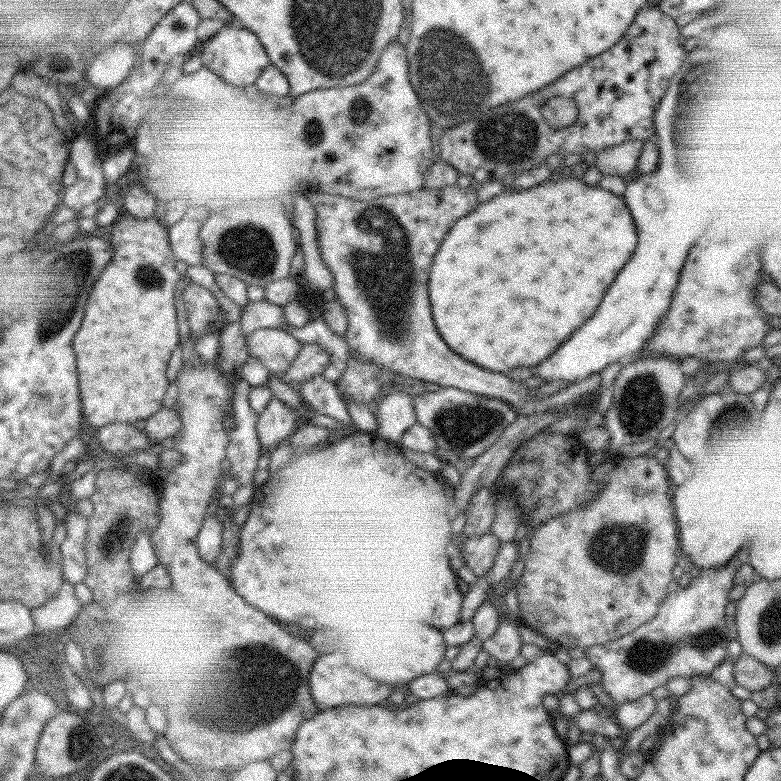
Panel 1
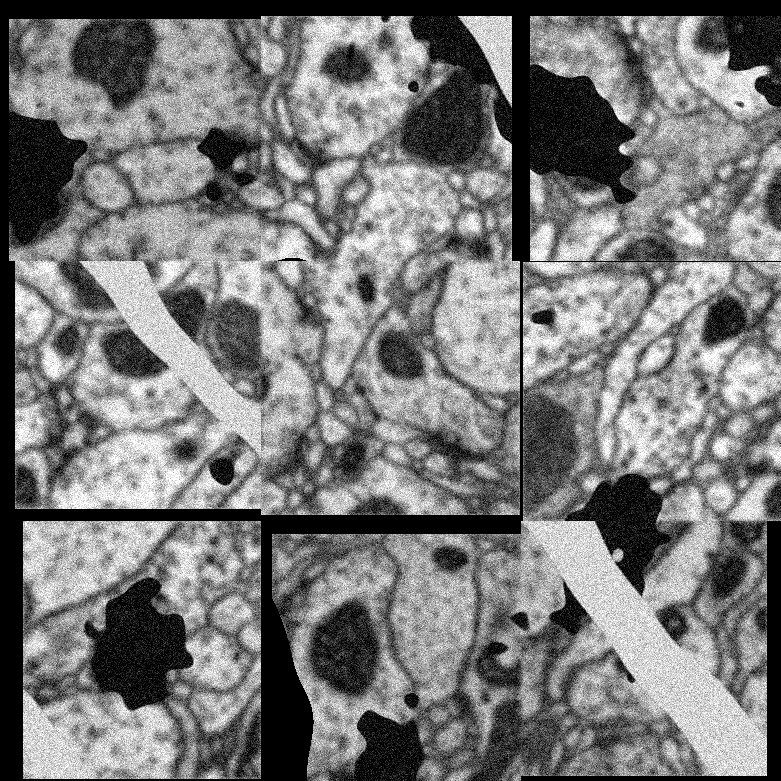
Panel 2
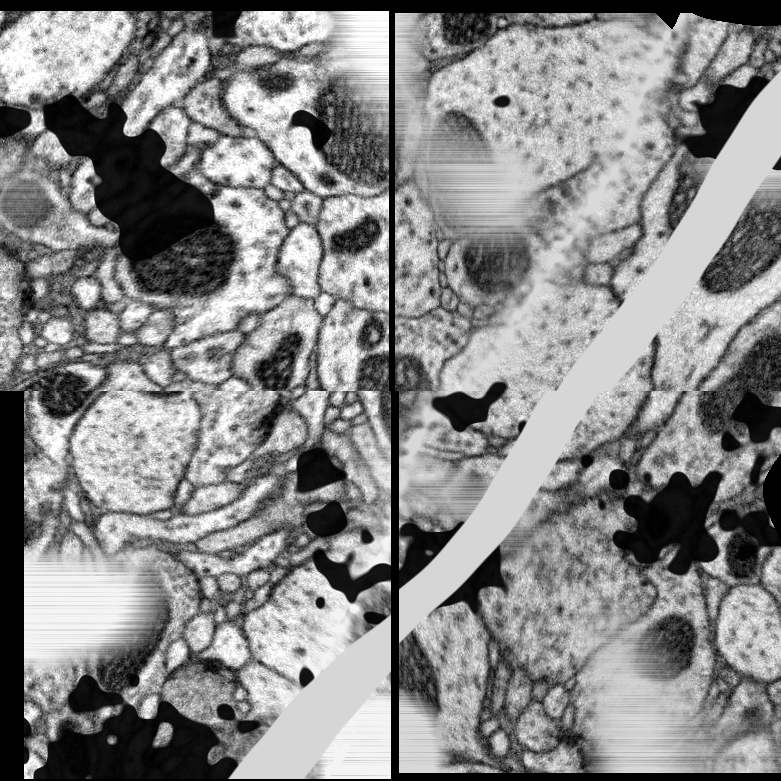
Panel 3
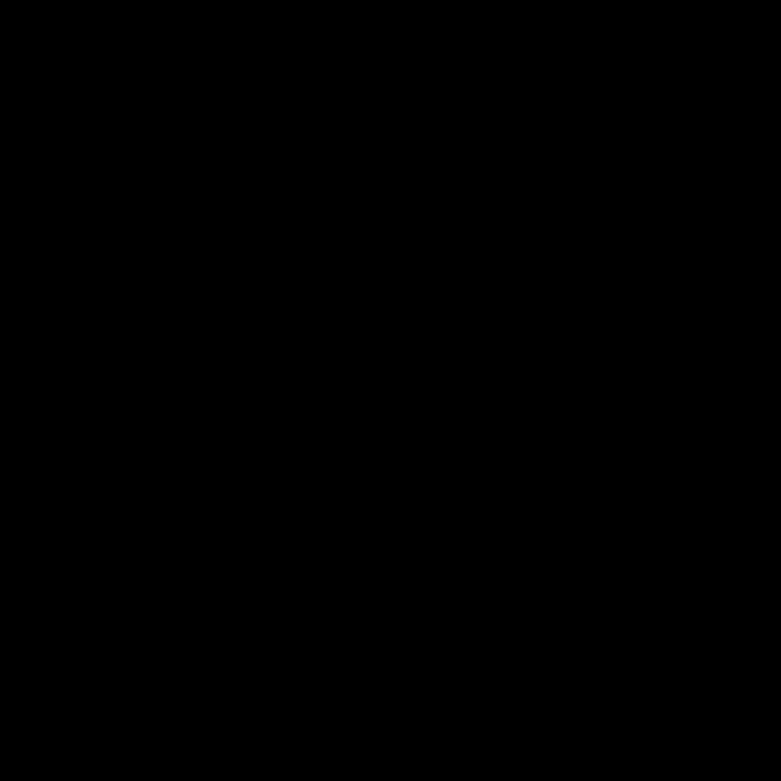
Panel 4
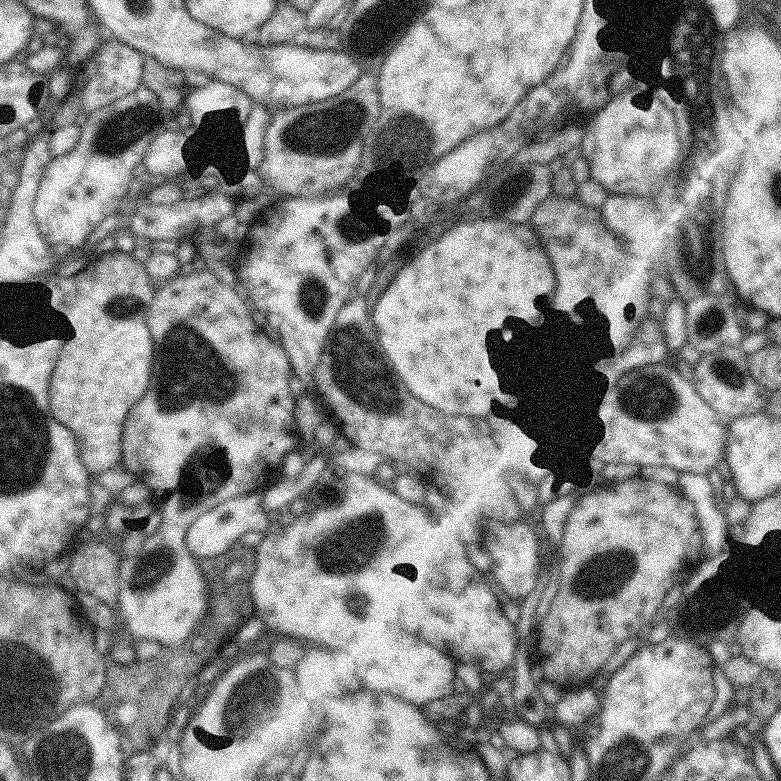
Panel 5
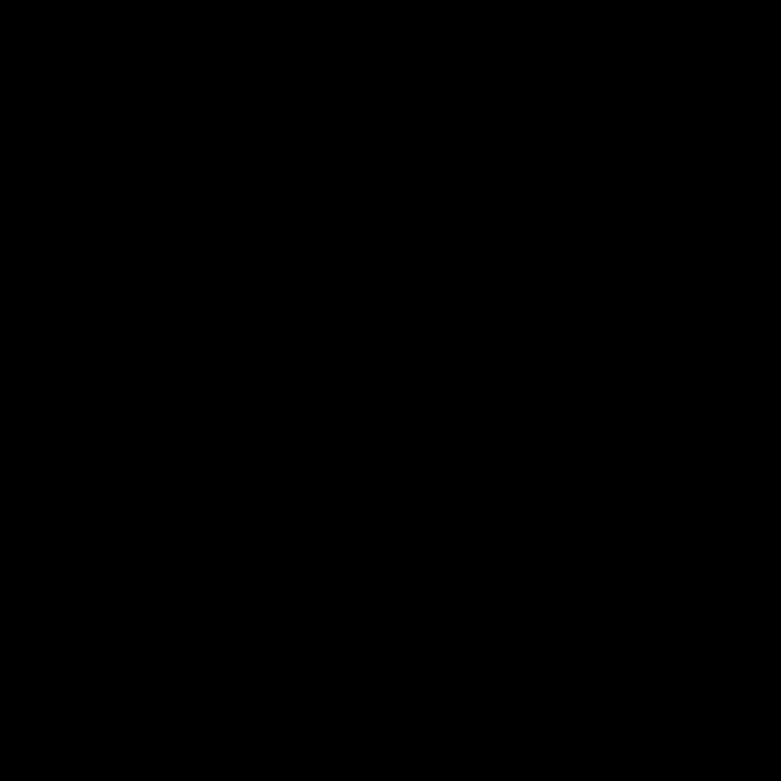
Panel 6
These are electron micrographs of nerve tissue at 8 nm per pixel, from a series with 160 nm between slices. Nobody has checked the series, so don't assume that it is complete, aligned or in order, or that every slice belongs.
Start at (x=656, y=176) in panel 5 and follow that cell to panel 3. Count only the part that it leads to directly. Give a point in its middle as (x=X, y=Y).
(x=604, y=250)

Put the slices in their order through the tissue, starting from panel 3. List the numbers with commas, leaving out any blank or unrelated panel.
3, 1, 2, 5

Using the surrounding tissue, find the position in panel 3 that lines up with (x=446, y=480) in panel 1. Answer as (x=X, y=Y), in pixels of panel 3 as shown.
(x=490, y=613)

